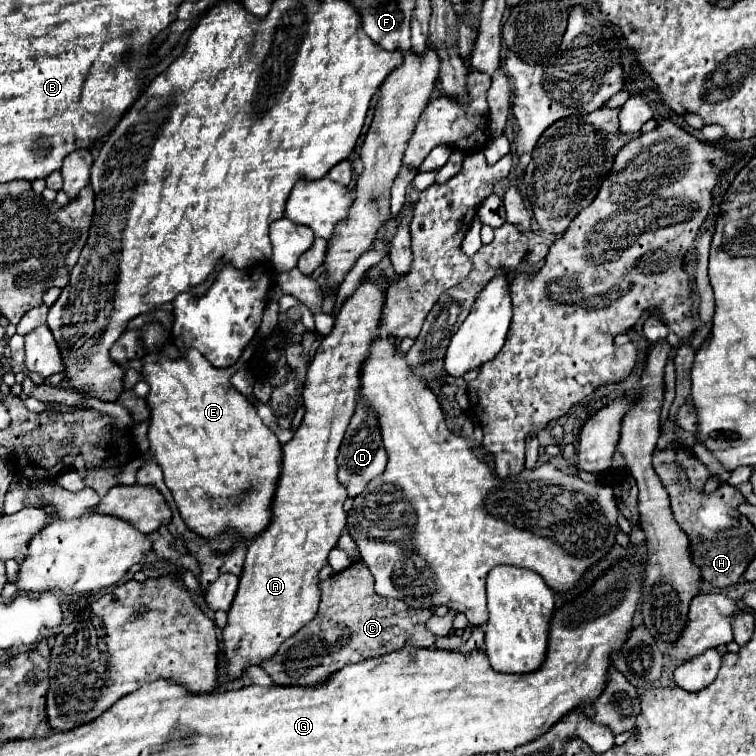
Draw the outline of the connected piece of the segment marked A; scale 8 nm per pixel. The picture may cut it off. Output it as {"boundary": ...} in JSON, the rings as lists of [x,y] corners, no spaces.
{"boundary":[[[362,279],[356,293],[340,309],[332,333],[326,335],[314,361],[308,367],[306,385],[302,391],[306,415],[302,419],[302,425],[296,429],[294,439],[282,447],[284,461],[282,461],[282,475],[280,475],[274,505],[272,505],[274,517],[268,529],[248,545],[238,593],[228,611],[228,625],[222,629],[224,659],[228,663],[228,675],[234,679],[242,677],[242,673],[250,665],[260,665],[266,659],[272,659],[276,655],[276,649],[288,637],[300,631],[306,621],[312,621],[312,617],[316,617],[318,613],[318,603],[320,603],[318,573],[328,563],[328,553],[332,551],[332,547],[336,547],[336,541],[340,539],[342,529],[346,527],[344,501],[348,495],[336,477],[338,473],[336,455],[344,439],[344,433],[348,429],[348,423],[352,419],[352,413],[356,409],[358,389],[360,389],[360,369],[368,355],[370,343],[376,337],[382,305],[384,305],[384,287],[374,285],[368,279]]]}

